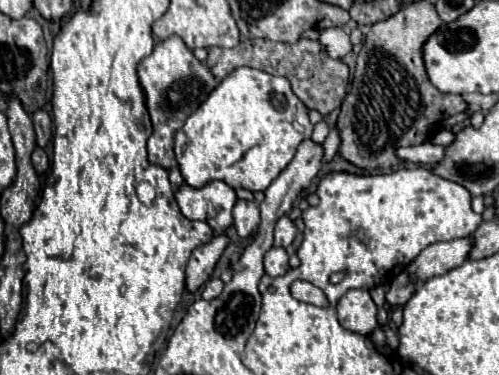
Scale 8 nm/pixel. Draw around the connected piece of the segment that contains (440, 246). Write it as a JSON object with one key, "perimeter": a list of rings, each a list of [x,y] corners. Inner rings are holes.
{"perimeter":[[[472,237],[432,243],[426,249],[422,249],[420,255],[408,265],[410,277],[424,281],[434,275],[442,275],[462,265],[468,259],[470,249],[472,249]]]}

